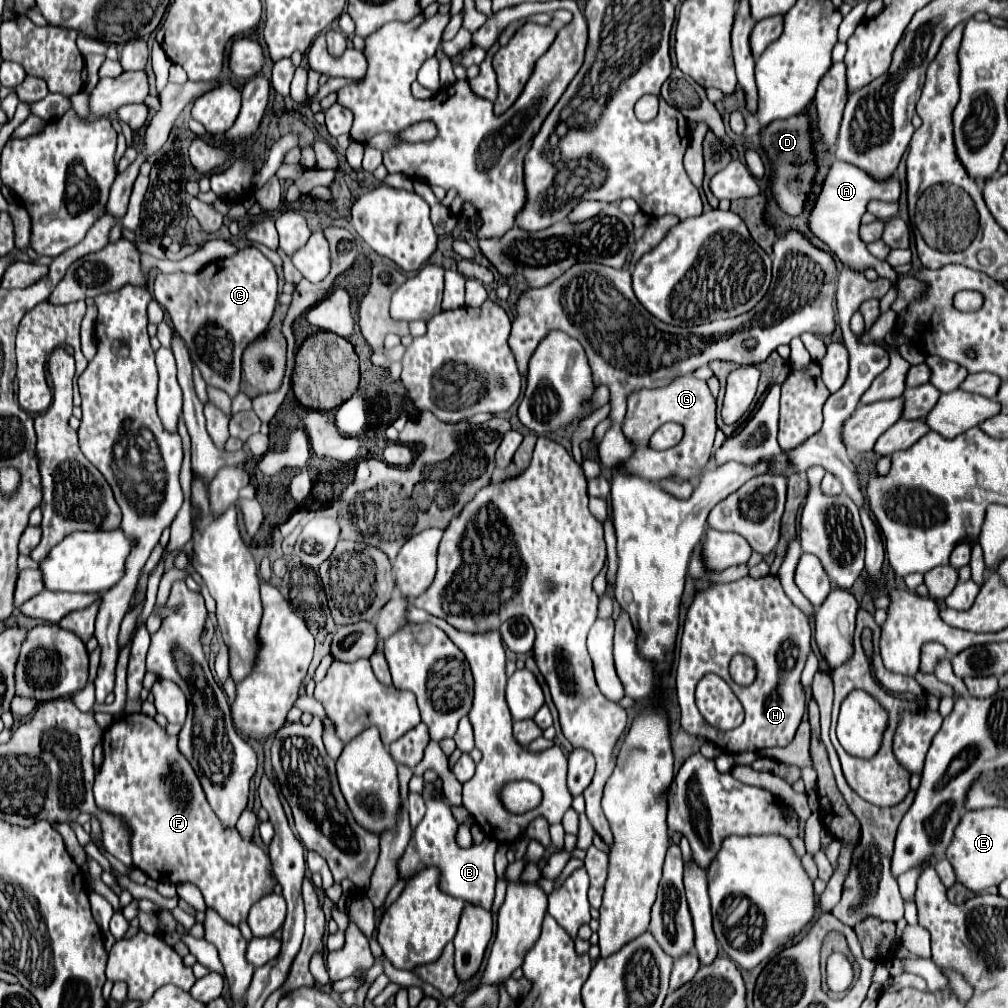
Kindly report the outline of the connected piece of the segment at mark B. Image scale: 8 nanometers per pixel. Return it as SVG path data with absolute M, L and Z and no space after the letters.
M429 797L427 799L427 813L423 821L417 825L411 843L405 851L405 855L399 859L399 871L401 877L411 877L423 867L439 867L441 869L441 889L453 897L459 897L471 905L483 907L485 911L491 911L493 897L495 897L495 869L493 869L493 855L497 851L497 841L485 839L479 845L473 845L469 849L461 849L455 843L457 833L457 821L449 809L439 799Z

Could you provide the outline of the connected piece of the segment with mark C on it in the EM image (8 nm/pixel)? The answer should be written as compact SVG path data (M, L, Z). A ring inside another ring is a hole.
M245 247L195 275L161 273L155 279L155 299L169 311L175 331L189 347L191 361L209 385L227 391L231 397L239 391L241 355L267 329L277 293L277 271L257 247Z

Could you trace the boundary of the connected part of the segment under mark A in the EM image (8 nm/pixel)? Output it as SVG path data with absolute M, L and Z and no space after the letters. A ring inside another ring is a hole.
M833 161L827 177L823 179L821 191L813 201L813 207L807 209L807 229L811 231L811 237L823 241L829 247L833 257L837 261L841 261L843 267L857 269L861 273L871 267L879 273L879 277L887 277L895 283L897 273L891 269L891 265L875 259L863 245L863 241L859 239L859 221L871 199L893 203L899 199L899 195L901 195L901 187L895 177L891 177L887 181L875 181L873 177L869 177L867 173L863 173L861 169L857 169L849 163Z

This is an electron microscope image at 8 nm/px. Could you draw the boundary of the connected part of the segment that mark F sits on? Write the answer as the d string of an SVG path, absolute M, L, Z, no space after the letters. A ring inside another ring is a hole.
M133 713L121 717L105 729L103 751L105 759L95 775L93 787L95 801L101 809L123 817L133 829L133 865L155 881L171 885L193 883L203 893L207 907L215 909L227 923L237 925L239 921L245 921L251 905L263 895L269 895L277 885L275 877L269 873L271 861L261 847L241 839L235 829L225 829L221 825L205 799L193 767L177 749L177 737L167 735L153 717Z

